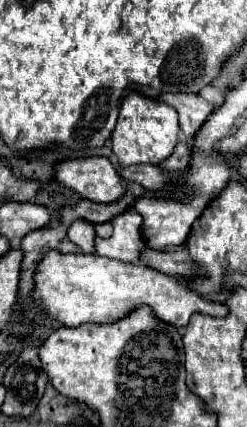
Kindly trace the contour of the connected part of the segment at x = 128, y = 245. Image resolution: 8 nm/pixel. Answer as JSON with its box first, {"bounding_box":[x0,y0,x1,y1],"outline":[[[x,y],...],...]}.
{"bounding_box":[95,208,143,262],"outline":[[[129,208],[119,218],[115,218],[113,224],[113,236],[109,240],[95,238],[95,252],[99,256],[123,260],[123,262],[137,262],[139,250],[143,248],[143,238],[139,234],[139,214]]]}

